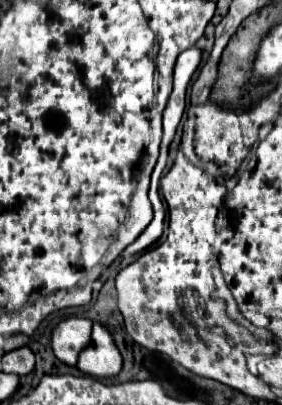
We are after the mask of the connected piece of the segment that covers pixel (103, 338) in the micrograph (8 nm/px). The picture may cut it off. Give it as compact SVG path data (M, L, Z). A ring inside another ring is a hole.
M95 322L91 342L79 354L77 368L83 374L95 376L95 378L109 378L121 372L121 362L123 360L111 332L101 322Z

